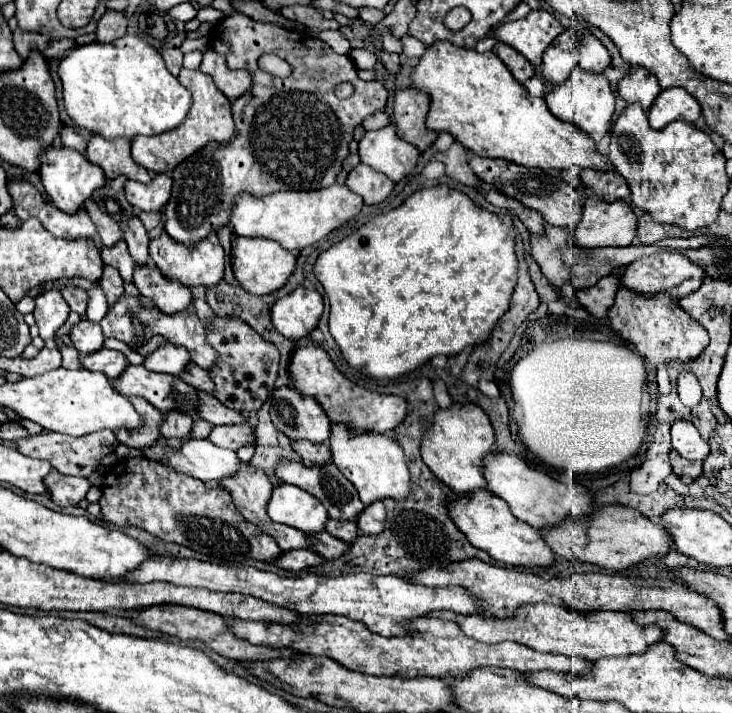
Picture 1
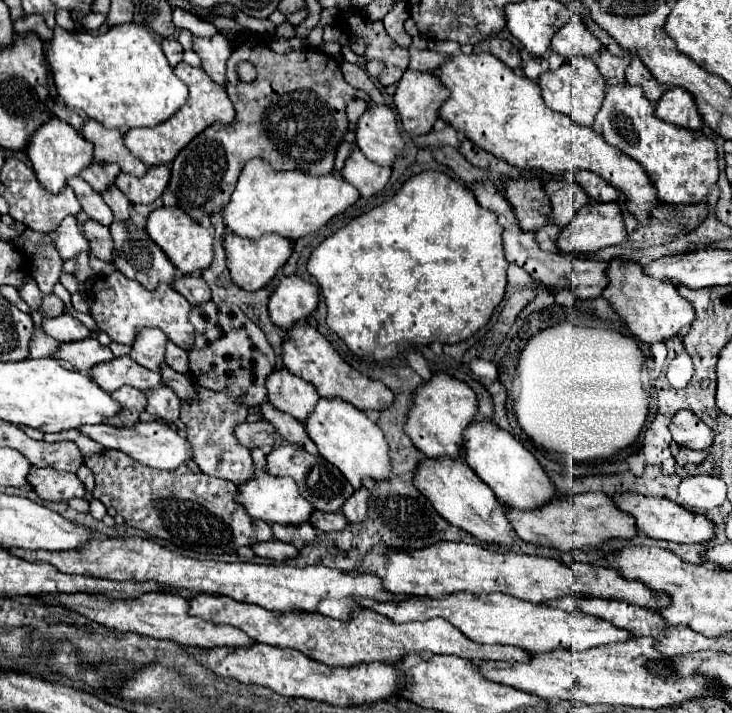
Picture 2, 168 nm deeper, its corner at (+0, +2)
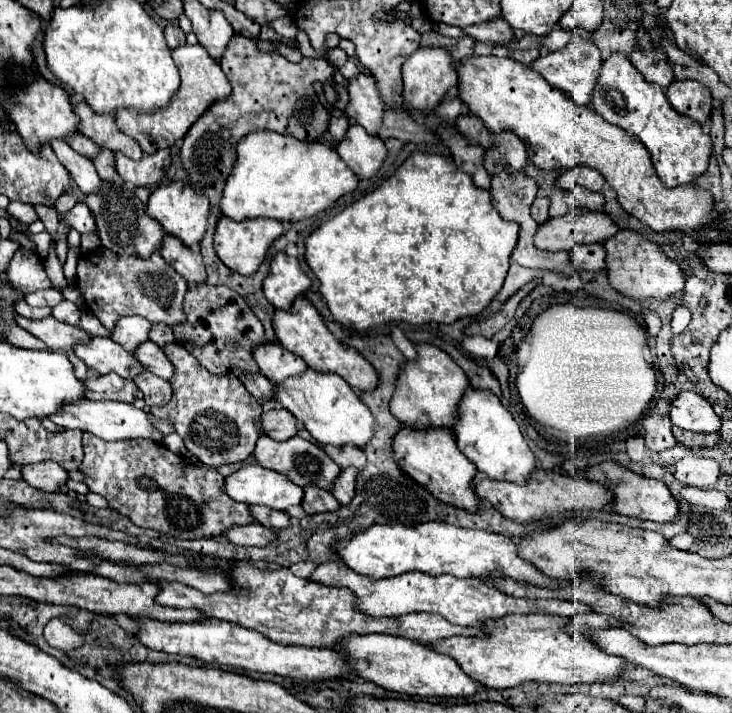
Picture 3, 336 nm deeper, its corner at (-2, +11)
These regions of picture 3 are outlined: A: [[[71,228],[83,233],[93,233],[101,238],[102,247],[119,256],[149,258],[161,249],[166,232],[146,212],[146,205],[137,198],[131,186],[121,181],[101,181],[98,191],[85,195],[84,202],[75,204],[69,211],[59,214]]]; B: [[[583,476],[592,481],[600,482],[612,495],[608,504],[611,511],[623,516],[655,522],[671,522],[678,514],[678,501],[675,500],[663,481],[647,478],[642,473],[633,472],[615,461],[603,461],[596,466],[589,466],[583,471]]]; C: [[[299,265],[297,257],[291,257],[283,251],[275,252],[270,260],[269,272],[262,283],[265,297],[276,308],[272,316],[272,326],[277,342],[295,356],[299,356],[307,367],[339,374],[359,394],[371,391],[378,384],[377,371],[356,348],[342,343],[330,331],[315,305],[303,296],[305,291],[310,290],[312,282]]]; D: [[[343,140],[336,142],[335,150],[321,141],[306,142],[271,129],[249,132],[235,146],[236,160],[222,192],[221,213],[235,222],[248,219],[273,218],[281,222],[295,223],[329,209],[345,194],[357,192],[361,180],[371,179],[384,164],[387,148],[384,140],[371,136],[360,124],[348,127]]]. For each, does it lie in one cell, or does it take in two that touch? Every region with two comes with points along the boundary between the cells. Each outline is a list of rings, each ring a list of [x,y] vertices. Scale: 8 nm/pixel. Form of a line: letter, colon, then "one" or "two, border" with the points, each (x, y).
A: two, border (83, 203), (93, 217), (96, 231)
B: one
C: two, border (302, 296), (298, 296), (289, 308), (276, 309)
D: two, border (335, 149), (338, 157), (360, 180)

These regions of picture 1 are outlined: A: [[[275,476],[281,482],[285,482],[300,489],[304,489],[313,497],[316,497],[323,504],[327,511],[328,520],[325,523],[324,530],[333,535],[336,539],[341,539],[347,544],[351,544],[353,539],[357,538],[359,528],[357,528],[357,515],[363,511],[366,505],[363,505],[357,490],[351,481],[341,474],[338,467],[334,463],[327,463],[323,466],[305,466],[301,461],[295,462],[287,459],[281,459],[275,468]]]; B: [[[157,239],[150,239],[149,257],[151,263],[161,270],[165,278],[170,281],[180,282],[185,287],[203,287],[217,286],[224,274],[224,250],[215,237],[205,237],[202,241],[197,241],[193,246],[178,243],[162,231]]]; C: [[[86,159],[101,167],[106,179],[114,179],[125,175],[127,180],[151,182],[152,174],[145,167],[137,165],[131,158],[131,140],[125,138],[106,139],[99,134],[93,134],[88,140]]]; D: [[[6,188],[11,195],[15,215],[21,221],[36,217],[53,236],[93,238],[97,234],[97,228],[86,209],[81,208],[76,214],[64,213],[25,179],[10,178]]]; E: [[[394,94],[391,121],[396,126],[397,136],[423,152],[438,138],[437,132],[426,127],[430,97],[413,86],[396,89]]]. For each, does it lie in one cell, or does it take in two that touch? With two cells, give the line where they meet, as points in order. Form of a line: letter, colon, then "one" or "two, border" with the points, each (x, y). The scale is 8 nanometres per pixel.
A: two, border (328, 518), (342, 520), (355, 520)
B: one
C: one
D: one
E: one

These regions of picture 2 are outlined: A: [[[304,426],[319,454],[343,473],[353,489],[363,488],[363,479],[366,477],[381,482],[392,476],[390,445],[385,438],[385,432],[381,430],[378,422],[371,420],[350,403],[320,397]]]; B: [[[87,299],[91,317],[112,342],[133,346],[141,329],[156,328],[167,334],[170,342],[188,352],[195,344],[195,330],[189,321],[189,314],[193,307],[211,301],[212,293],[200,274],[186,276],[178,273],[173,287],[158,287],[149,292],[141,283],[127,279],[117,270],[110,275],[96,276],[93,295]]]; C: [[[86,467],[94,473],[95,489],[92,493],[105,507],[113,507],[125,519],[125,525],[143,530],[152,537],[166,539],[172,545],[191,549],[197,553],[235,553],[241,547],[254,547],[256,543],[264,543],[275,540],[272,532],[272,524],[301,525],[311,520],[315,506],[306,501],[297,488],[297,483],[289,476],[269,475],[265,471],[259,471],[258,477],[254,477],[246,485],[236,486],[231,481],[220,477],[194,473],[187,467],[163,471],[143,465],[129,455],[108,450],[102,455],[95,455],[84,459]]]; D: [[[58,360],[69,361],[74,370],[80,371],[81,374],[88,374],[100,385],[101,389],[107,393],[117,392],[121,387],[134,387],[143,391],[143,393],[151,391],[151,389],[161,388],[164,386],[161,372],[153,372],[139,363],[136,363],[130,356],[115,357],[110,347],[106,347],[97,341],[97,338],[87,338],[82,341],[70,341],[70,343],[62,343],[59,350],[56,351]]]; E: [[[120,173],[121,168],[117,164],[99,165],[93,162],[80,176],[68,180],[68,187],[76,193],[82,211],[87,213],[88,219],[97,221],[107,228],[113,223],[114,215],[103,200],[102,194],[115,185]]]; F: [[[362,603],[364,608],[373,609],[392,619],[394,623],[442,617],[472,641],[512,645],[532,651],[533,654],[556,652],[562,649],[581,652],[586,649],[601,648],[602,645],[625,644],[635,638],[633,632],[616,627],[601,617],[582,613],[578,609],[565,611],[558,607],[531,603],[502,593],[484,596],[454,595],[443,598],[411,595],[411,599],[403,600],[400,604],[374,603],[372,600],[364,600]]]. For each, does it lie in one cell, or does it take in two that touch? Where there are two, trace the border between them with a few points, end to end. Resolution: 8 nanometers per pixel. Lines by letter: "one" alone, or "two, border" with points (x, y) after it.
A: one
B: two, border (173, 286), (183, 297), (192, 307)
C: two, border (238, 486), (235, 498), (245, 510), (251, 516), (271, 524)
D: two, border (115, 359), (98, 364), (88, 373)
E: two, border (80, 175), (91, 187), (101, 194)
F: one

